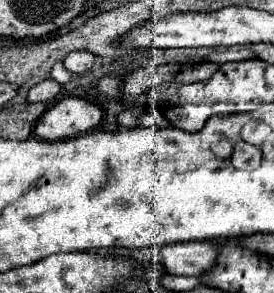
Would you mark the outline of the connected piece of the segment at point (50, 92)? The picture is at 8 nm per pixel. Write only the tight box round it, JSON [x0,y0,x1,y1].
[27,79,61,103]

